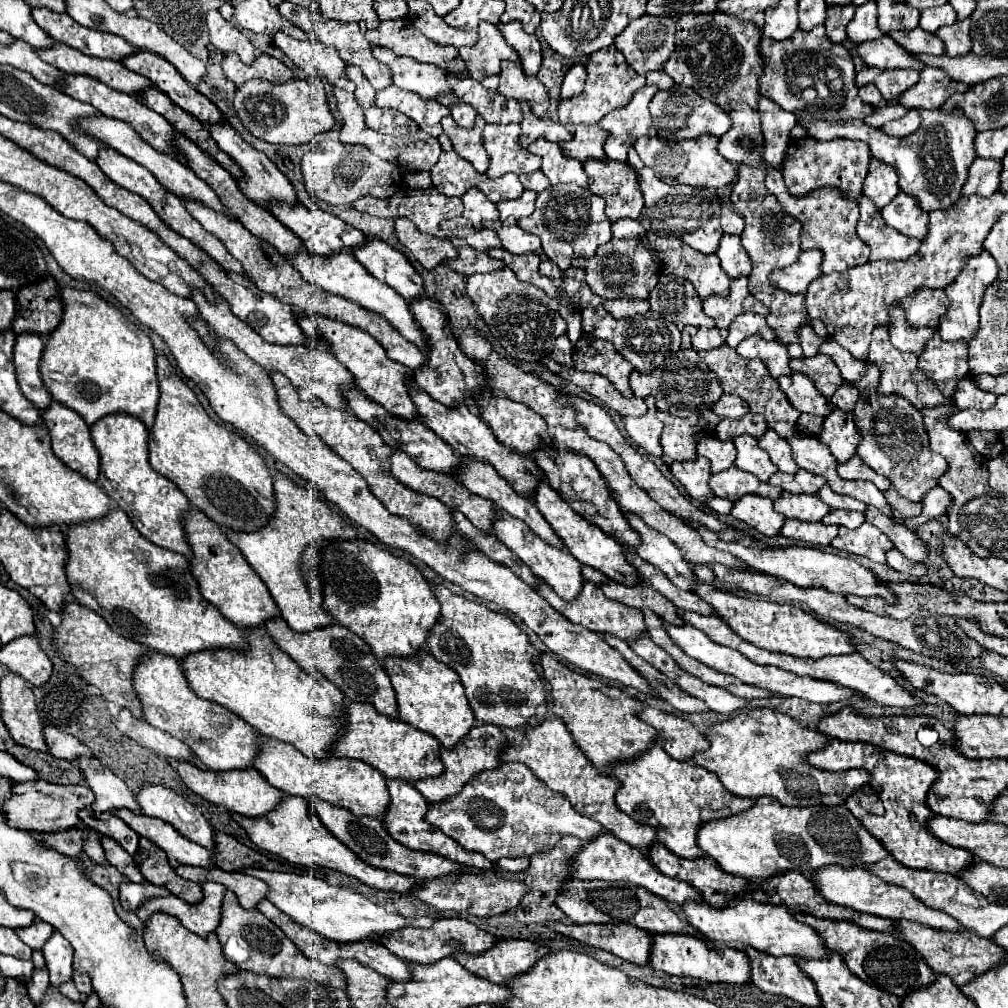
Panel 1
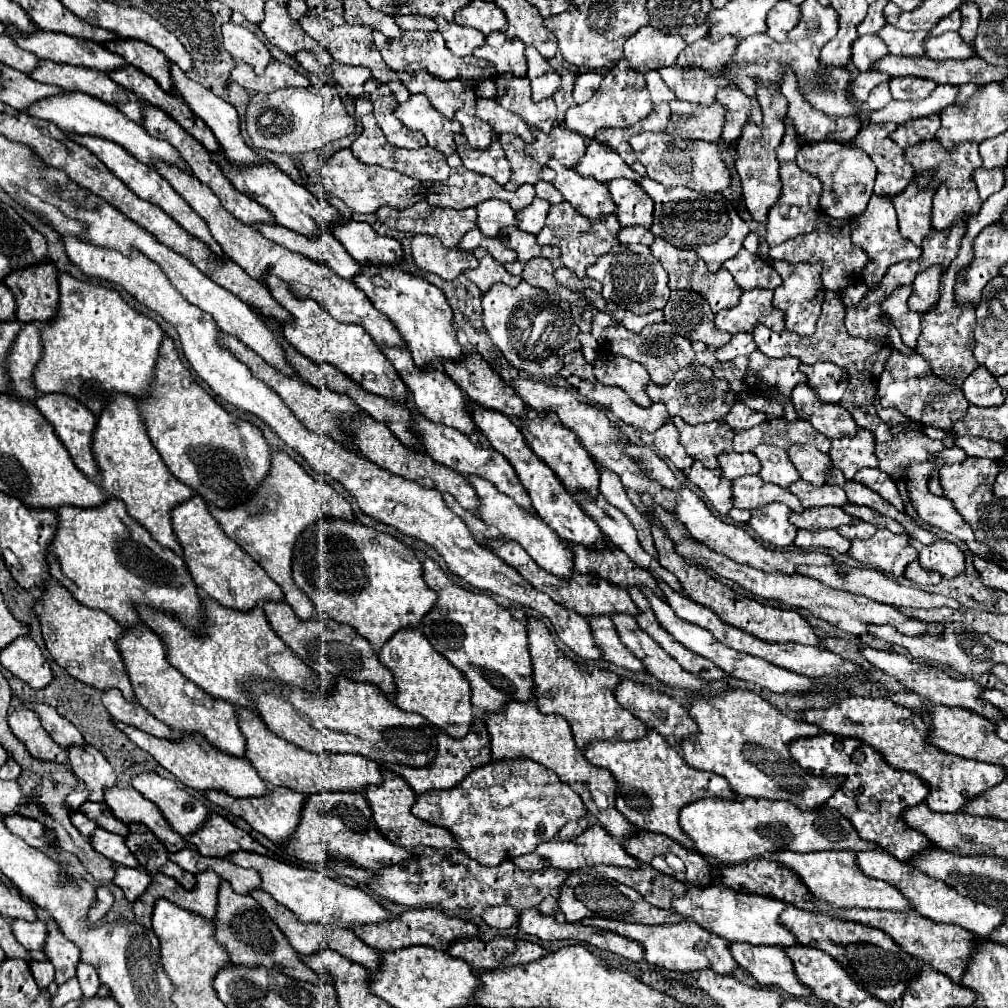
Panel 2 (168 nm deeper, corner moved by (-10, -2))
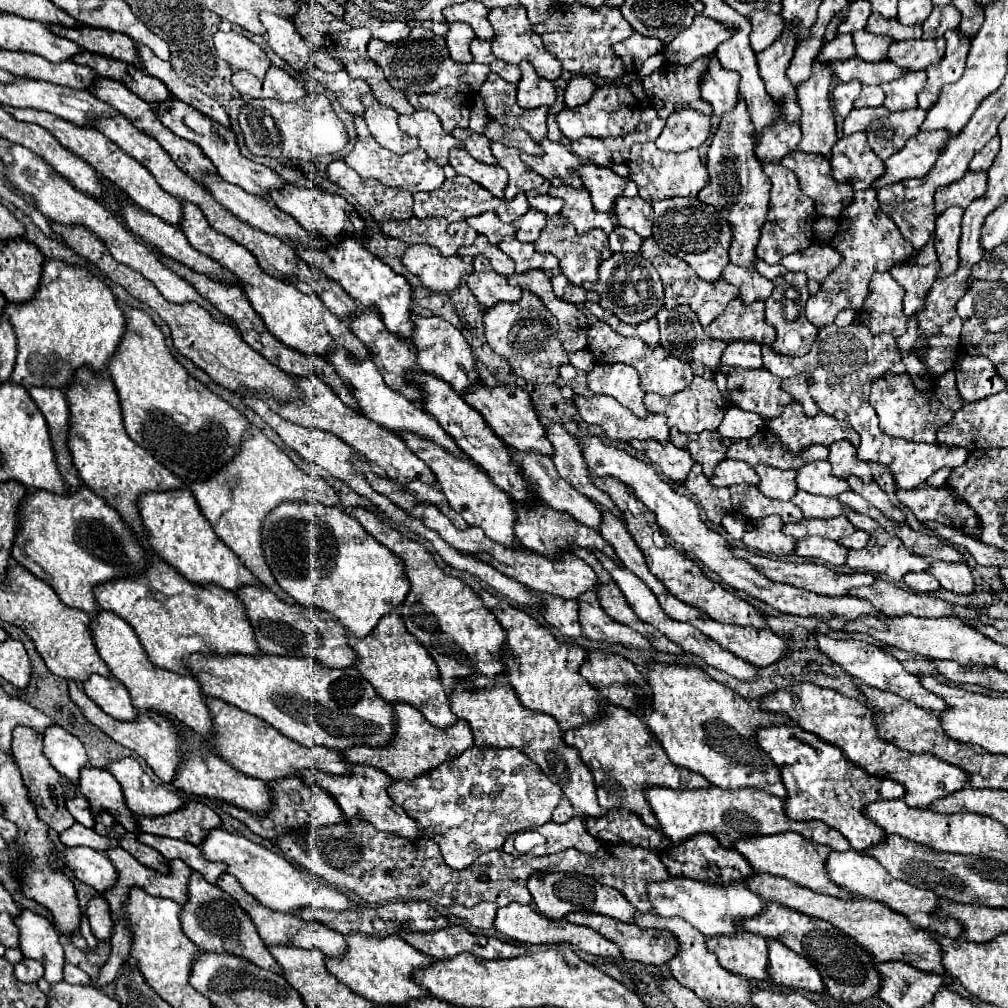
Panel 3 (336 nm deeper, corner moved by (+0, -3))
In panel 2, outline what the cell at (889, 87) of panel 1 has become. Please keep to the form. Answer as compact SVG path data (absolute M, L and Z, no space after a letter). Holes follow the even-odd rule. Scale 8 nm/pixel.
M895 77L889 81L889 87L893 99L897 101L919 101L925 99L937 85L919 77Z

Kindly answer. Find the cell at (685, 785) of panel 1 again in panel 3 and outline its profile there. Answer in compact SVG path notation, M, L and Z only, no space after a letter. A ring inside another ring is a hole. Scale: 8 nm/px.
M605 704L605 720L597 720L591 724L585 724L581 728L569 730L563 734L565 744L575 746L579 750L581 760L587 764L595 778L599 806L603 810L631 810L635 812L649 828L657 828L661 832L661 826L657 824L657 818L653 816L653 810L649 808L649 802L645 800L647 788L671 788L671 790L701 790L709 788L711 784L695 772L689 772L685 768L677 768L675 764L669 764L669 758L657 738L649 732L649 728L643 724L643 720L625 710Z

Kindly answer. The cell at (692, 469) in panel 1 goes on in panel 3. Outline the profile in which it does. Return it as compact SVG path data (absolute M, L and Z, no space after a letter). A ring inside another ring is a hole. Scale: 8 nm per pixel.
M695 464L687 476L687 480L683 482L685 488L699 500L699 504L703 506L709 522L713 524L721 524L723 516L731 512L731 498L729 498L729 490L727 488L717 488L713 486L705 474L701 472L701 464Z

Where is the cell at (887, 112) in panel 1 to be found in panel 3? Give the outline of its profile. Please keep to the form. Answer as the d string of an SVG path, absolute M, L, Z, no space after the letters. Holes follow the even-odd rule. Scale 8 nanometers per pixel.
M865 132L837 140L831 152L831 166L833 178L841 182L851 180L853 190L869 188L873 180L879 180L881 172L885 172L885 164L871 152Z

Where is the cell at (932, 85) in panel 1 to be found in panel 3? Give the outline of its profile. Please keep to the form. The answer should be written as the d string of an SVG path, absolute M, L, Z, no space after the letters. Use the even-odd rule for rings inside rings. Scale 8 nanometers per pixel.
M877 106L877 108L861 108L861 110L851 110L851 114L845 118L843 124L843 132L845 136L855 134L855 132L863 132L869 128L869 124L881 116L887 116L889 110L885 106Z

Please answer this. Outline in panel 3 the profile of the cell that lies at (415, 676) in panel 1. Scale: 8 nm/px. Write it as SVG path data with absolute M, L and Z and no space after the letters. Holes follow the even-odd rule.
M393 612L383 616L377 628L365 640L349 636L349 646L357 652L357 670L373 684L373 688L385 702L405 702L415 706L435 728L449 728L457 722L457 716L449 706L449 696L445 694L439 680L435 660L421 646L421 642L417 642L417 638L407 632L399 614Z

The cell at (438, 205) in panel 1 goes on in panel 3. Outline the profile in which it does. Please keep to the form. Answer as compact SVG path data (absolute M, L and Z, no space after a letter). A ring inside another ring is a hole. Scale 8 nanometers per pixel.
M413 216L403 222L387 220L385 224L381 224L381 232L407 244L431 244L445 256L457 254L461 246L473 244L477 236L477 232L473 232L473 228L465 220L449 224L445 218L433 216L431 218Z

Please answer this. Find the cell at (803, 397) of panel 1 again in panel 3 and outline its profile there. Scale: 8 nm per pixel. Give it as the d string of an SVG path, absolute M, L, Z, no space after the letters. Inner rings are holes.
M795 400L789 402L777 418L769 420L767 426L791 452L799 452L811 444L831 446L837 440L849 440L855 446L859 444L859 436L853 426L835 420L825 412L809 418L801 412L801 404Z

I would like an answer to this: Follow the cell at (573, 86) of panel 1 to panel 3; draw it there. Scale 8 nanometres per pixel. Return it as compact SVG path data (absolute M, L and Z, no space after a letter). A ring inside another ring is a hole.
M571 76L569 82L567 82L567 88L565 88L565 104L569 108L575 108L575 106L581 106L585 104L591 94L595 92L595 84L591 78L587 76Z

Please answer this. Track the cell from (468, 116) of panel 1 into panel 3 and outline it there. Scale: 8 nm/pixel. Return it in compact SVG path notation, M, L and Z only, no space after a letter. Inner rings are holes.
M465 132L461 136L463 140L463 146L465 150L479 162L485 162L485 164L497 164L495 162L495 156L491 154L491 142L483 136L483 134L475 134L475 132Z

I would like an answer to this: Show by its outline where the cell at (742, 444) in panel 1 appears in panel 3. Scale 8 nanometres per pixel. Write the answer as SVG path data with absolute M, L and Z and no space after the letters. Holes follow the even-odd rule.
M757 464L755 472L759 474L759 484L757 488L767 496L767 498L775 498L775 500L791 500L797 484L795 484L795 470L781 470L781 468L773 468L773 466L763 466Z

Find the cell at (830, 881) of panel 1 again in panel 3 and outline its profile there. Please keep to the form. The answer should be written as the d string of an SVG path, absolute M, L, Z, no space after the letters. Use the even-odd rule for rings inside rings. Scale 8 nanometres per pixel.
M785 832L785 834L775 834L775 836L755 836L755 838L745 838L739 840L735 846L737 852L741 852L751 868L755 872L765 872L771 876L785 876L805 888L811 888L817 894L827 894L827 896L837 896L837 898L857 898L851 892L845 892L845 888L837 888L829 876L825 876L825 860L829 856L829 848L821 844L811 844L809 840L803 840L795 832Z

